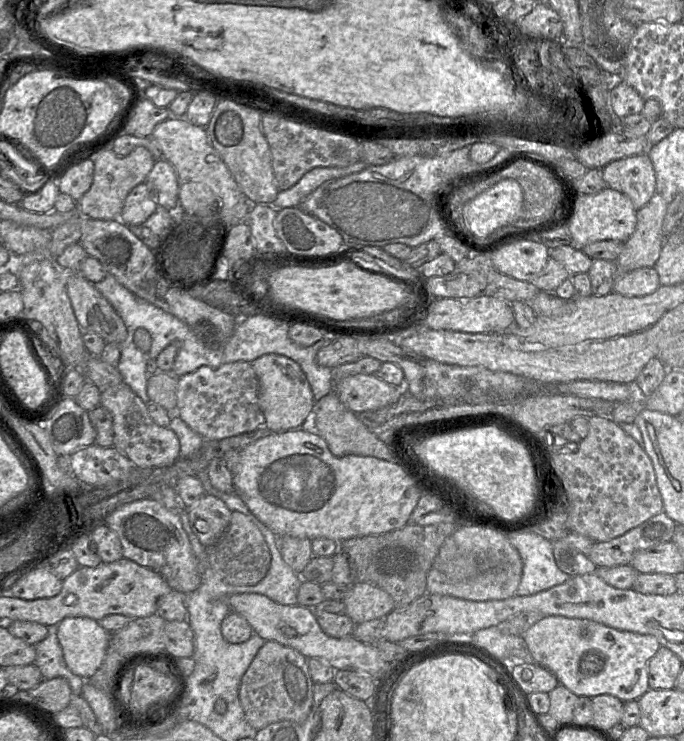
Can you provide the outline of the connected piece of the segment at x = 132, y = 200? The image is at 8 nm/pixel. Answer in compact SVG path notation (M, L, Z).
M145 182L135 186L127 195L119 220L126 225L145 222L156 210L158 204L149 194Z

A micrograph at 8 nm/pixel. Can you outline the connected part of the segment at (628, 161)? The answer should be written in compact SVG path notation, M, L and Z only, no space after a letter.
M648 154L624 157L602 168L606 186L630 198L636 210L646 205L656 193L656 175Z

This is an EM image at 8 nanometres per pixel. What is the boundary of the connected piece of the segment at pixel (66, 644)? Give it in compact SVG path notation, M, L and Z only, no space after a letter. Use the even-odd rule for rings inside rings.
M66 617L60 621L57 638L69 669L84 680L90 679L105 658L111 634L89 617Z

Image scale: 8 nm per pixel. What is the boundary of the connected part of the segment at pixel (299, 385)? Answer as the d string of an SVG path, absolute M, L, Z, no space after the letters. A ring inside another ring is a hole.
M265 354L251 362L259 382L259 405L265 416L265 426L273 432L301 428L313 410L315 400L306 374L294 360L280 354Z

